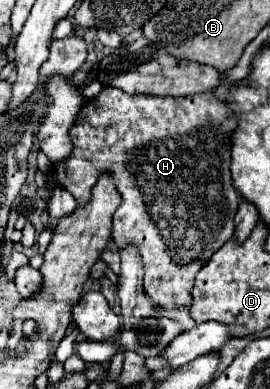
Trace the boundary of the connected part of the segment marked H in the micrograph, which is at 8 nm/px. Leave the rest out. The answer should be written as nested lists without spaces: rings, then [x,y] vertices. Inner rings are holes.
[[[104,87],[102,93],[88,101],[78,117],[76,123],[70,129],[70,137],[74,143],[74,151],[72,157],[66,159],[64,163],[56,165],[54,173],[58,183],[68,189],[78,203],[84,203],[90,199],[90,189],[96,183],[96,177],[100,175],[100,171],[110,171],[116,179],[116,187],[122,193],[122,205],[118,207],[118,211],[114,213],[114,227],[112,227],[112,239],[118,243],[118,247],[122,249],[128,241],[134,241],[140,245],[140,253],[144,257],[144,291],[146,295],[160,307],[164,309],[178,309],[178,307],[188,307],[192,303],[192,285],[196,279],[196,273],[210,261],[210,257],[232,237],[232,229],[234,229],[234,215],[238,209],[238,191],[232,185],[232,173],[230,173],[230,163],[232,163],[232,133],[238,129],[238,115],[230,109],[230,105],[222,99],[218,99],[214,93],[202,93],[202,95],[188,95],[188,97],[144,97],[144,95],[128,95],[122,89],[112,89],[112,87]]]

